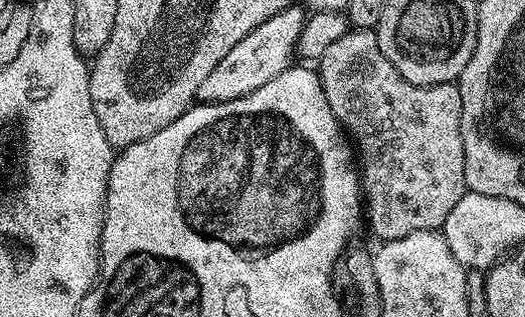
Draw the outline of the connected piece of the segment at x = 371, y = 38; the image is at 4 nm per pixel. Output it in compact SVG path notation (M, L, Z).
M353 28L343 38L331 42L331 47L321 55L319 61L319 75L323 94L327 94L327 106L331 106L331 114L345 129L352 147L355 149L356 159L359 161L359 175L363 204L367 209L367 228L378 236L378 241L384 242L395 238L407 238L407 234L415 234L415 230L441 230L447 222L447 214L463 198L467 191L465 186L465 151L463 150L463 134L461 133L461 115L463 114L463 98L459 94L456 83L452 84L412 84L387 62L387 54L379 50L376 31L368 28Z

